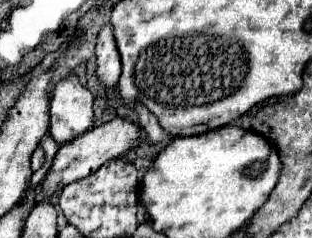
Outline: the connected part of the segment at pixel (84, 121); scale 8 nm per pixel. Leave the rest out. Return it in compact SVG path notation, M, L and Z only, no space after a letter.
M68 75L54 85L50 103L50 135L56 143L76 139L92 127L94 95L80 83L76 75Z

